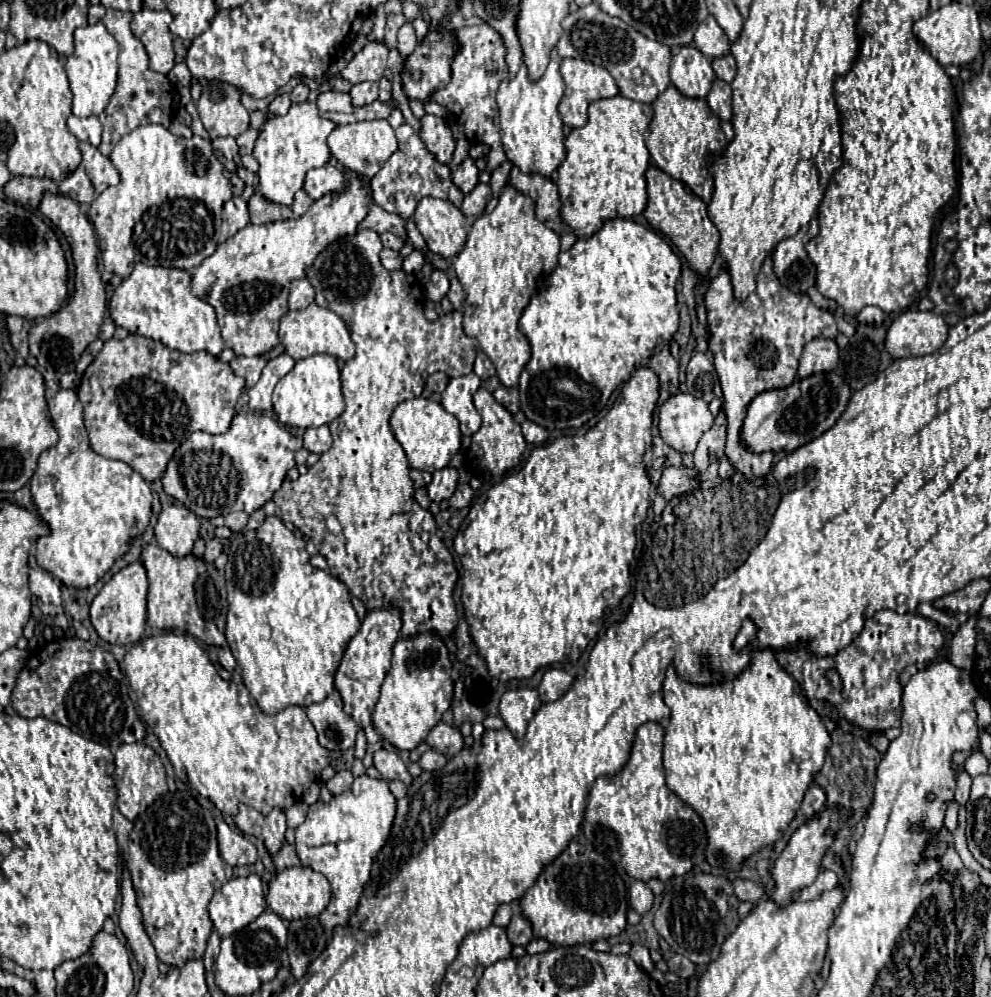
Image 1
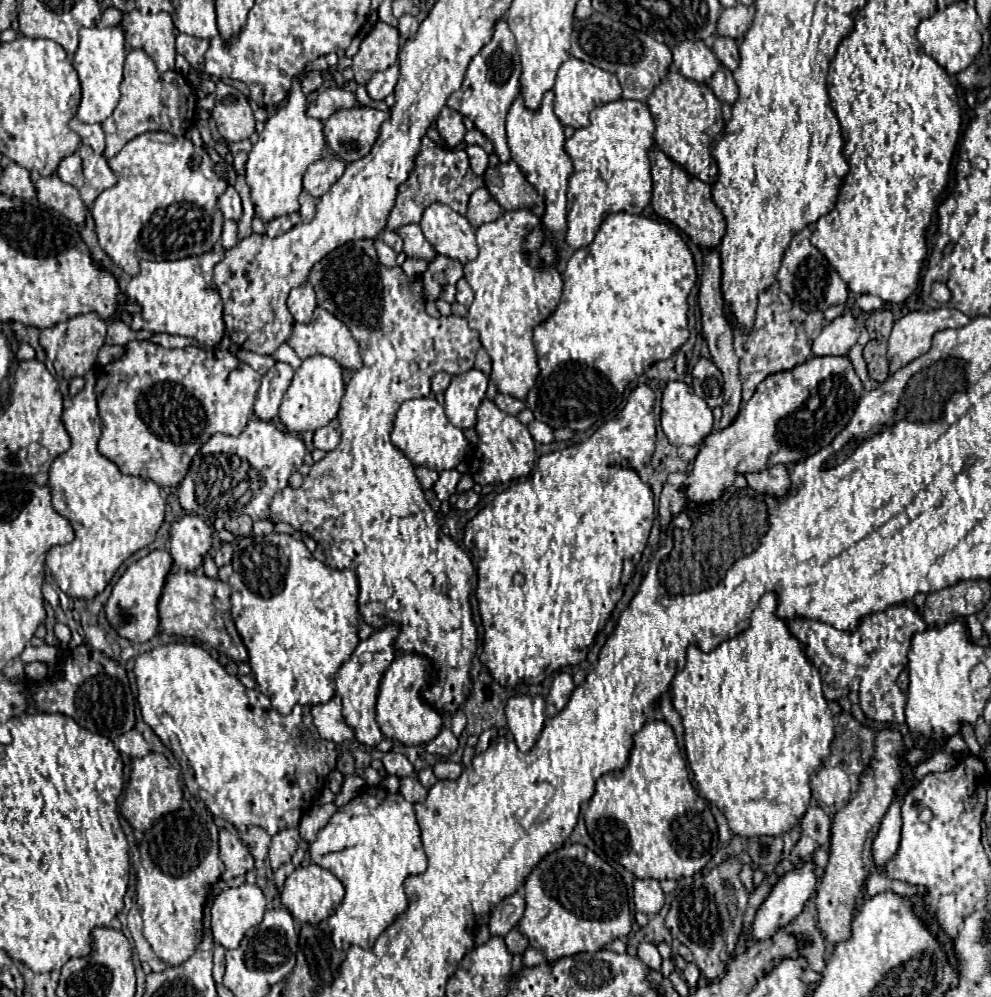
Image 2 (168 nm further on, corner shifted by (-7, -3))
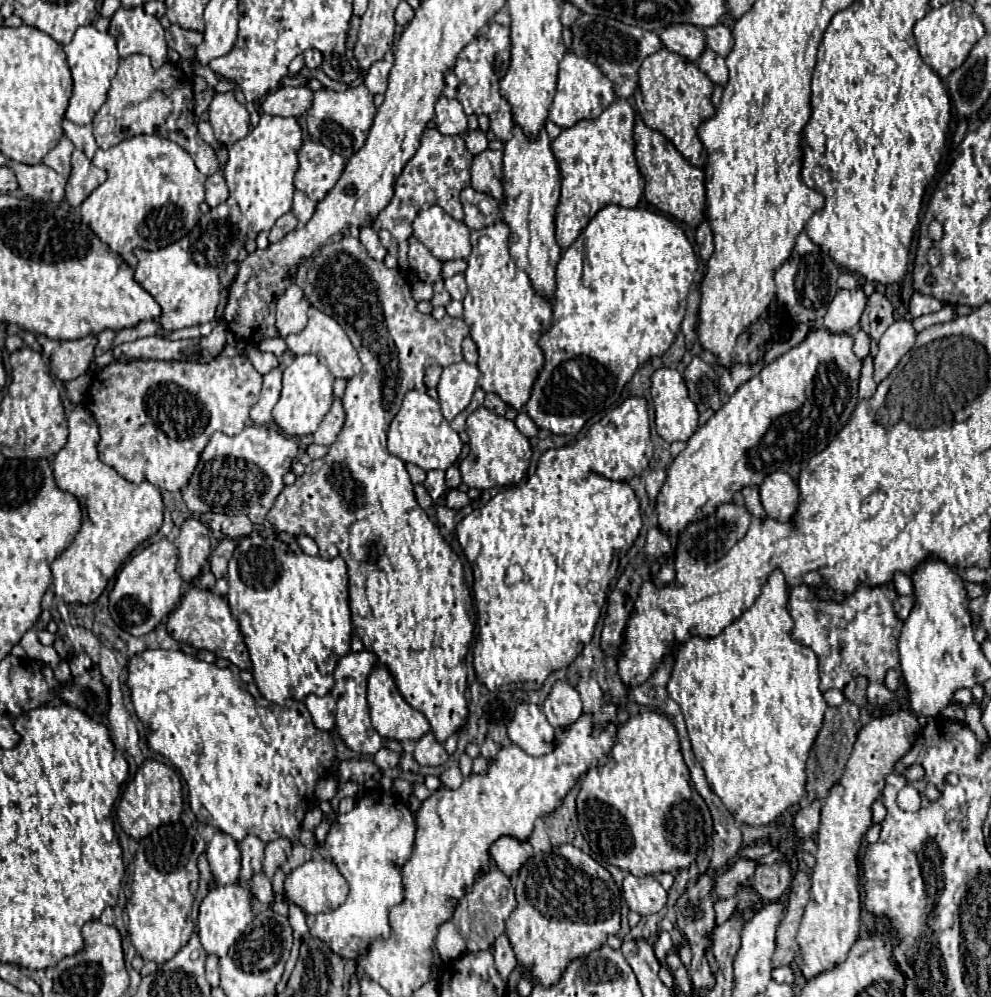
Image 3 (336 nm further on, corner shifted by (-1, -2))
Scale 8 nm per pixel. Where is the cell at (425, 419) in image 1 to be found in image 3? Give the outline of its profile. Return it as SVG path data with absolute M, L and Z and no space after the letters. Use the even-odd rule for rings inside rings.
M408 391L402 403L402 409L392 419L388 429L388 451L400 457L404 463L418 465L424 471L430 471L430 469L446 471L450 465L456 463L462 451L462 441L458 433L450 427L450 423L442 417L438 401L434 401L426 393Z

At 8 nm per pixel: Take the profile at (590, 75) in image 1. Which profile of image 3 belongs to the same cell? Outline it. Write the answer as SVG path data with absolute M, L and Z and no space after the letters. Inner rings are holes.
M566 53L560 61L558 71L558 89L554 95L554 101L550 105L548 119L554 121L558 127L568 129L576 125L580 119L596 119L612 101L614 101L614 85L612 81L588 59L578 57L574 53Z

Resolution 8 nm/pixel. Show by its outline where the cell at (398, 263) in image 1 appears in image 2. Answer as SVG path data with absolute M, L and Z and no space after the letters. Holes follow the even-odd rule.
M376 238L374 244L376 244L376 252L378 252L380 262L382 262L384 266L388 266L388 268L396 266L396 252L394 252L390 246L386 246L380 238Z

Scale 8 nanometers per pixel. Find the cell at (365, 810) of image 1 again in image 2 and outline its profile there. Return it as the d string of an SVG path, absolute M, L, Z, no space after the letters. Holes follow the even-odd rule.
M366 786L360 796L330 818L318 832L316 842L310 844L310 858L314 864L334 872L346 888L340 908L320 924L338 950L348 950L354 944L372 948L376 938L408 908L404 892L406 876L426 870L412 804L380 786Z

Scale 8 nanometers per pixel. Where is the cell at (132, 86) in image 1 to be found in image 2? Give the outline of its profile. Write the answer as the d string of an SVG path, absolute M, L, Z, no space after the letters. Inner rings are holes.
M132 50L126 54L124 64L124 80L120 86L120 102L114 108L112 116L102 122L106 134L106 150L104 156L116 156L126 142L144 134L146 130L166 130L174 136L185 136L190 122L196 119L195 94L186 77L175 70L160 73L154 66L154 60L144 50Z

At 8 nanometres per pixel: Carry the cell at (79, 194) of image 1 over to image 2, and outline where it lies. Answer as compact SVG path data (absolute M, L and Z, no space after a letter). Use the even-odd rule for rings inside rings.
M76 152L70 154L70 156L66 156L64 160L60 160L56 172L58 172L58 176L64 182L68 182L68 184L72 184L76 188L80 188L82 182L84 182L84 176L82 176L82 160L80 160L80 156Z

